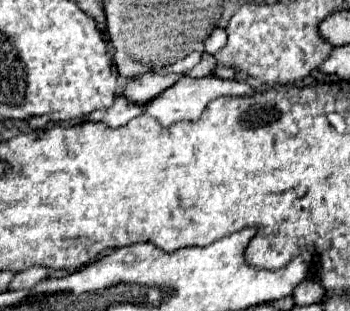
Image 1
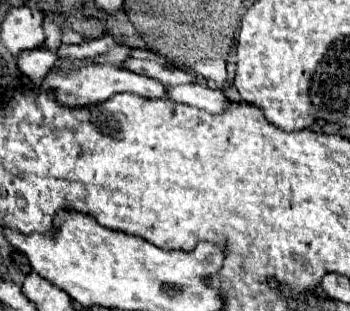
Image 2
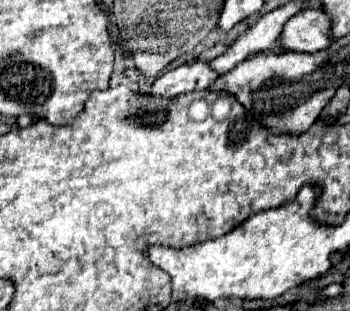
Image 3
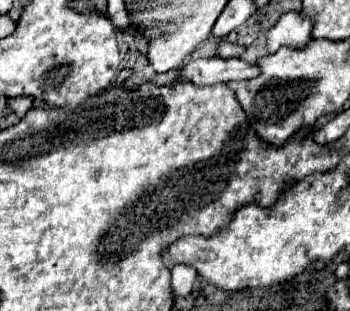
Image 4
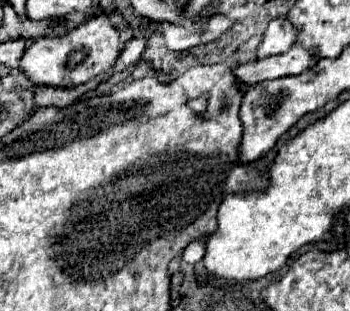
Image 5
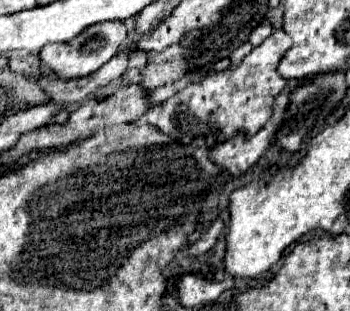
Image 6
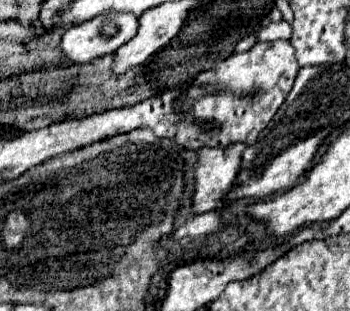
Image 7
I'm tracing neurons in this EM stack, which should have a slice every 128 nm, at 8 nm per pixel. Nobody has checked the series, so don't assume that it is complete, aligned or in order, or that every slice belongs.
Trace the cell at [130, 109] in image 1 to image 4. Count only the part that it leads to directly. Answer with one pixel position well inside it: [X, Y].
[204, 72]

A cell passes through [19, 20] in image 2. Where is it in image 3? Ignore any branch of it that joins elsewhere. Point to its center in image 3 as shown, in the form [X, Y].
[309, 30]

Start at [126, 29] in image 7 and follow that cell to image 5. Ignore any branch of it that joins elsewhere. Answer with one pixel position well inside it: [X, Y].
[90, 51]

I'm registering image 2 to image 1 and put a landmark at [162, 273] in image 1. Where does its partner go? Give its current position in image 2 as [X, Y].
[187, 273]

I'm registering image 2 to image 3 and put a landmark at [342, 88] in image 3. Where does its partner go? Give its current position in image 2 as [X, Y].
[7, 88]

